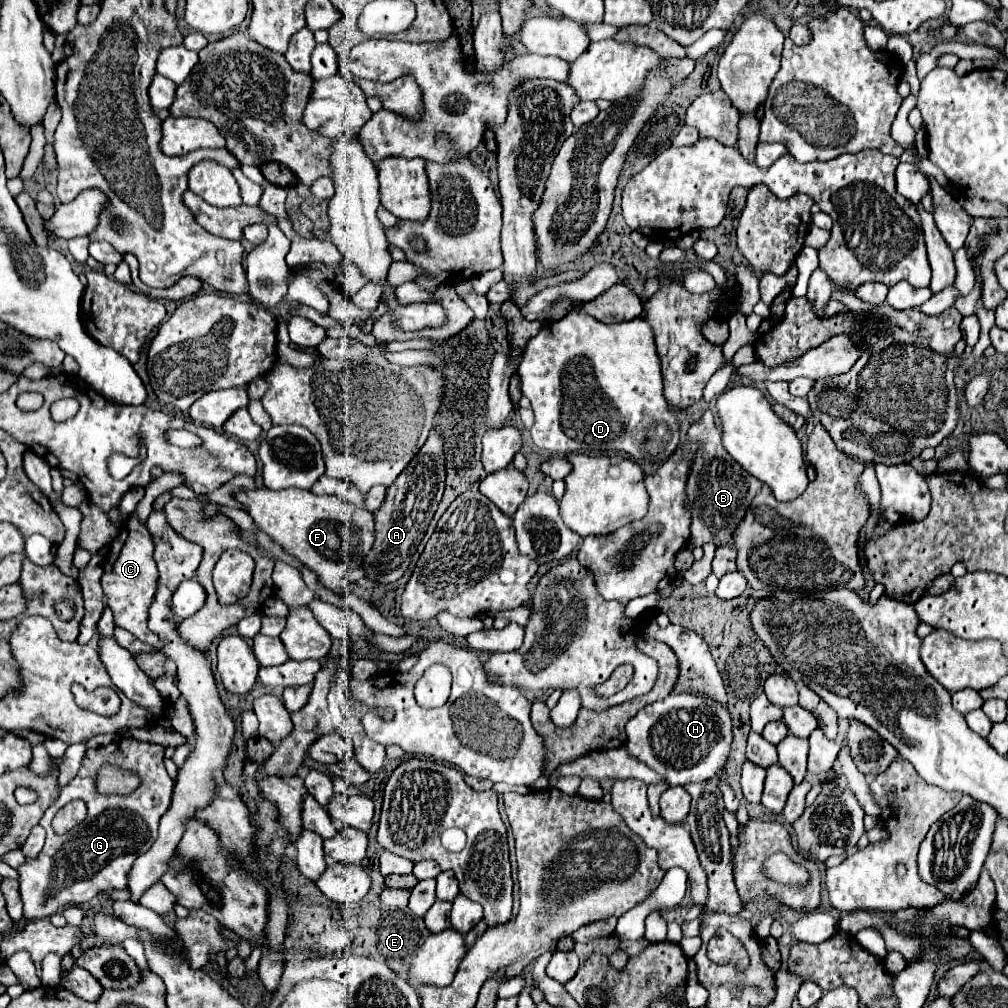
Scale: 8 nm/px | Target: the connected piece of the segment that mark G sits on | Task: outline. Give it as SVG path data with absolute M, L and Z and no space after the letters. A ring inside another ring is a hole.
M116 740L108 746L90 748L84 754L82 768L74 780L70 780L60 798L44 812L40 826L46 830L46 844L36 860L28 860L18 868L20 872L20 894L24 902L26 920L50 918L66 904L90 902L104 890L122 890L128 884L128 870L134 860L144 854L158 834L158 822L166 814L172 798L174 782L164 766L164 746L144 744L138 740ZM102 764L116 764L128 770L136 770L140 778L146 778L140 790L130 796L96 796L94 778ZM82 800L88 808L84 822L74 828L74 834L56 836L50 822L54 814L68 802ZM58 852L58 866L56 866Z

